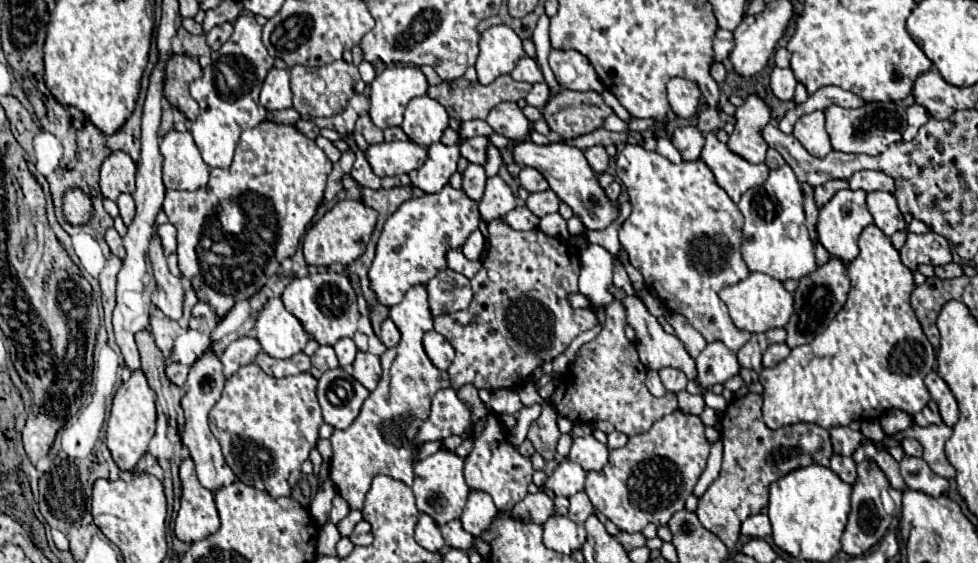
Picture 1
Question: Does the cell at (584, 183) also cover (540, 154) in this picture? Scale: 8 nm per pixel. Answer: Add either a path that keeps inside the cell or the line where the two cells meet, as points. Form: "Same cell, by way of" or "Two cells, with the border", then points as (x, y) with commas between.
Same cell, by way of (565, 163)

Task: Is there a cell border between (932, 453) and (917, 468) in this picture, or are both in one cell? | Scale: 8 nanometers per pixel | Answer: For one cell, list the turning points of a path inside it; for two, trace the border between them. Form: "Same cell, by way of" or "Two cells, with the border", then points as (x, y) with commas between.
Two cells, with the border (922, 457), (927, 462), (927, 465), (929, 465), (929, 467), (937, 475), (940, 475), (941, 477), (944, 477), (948, 480)

